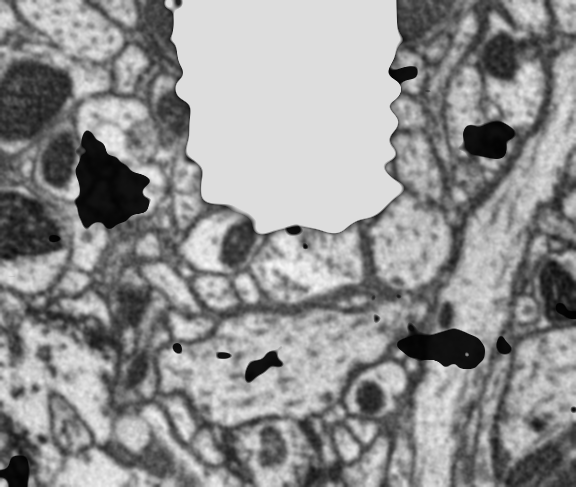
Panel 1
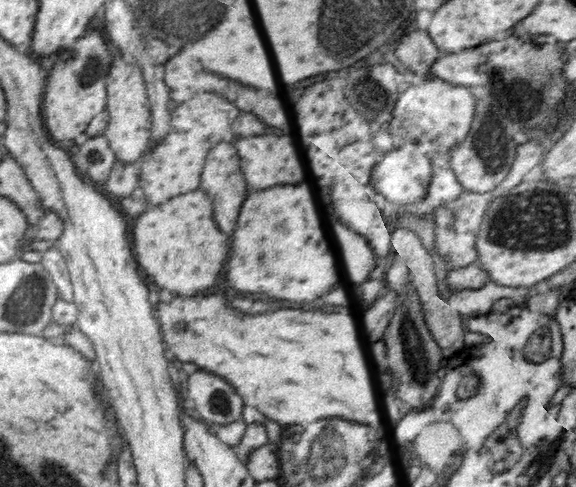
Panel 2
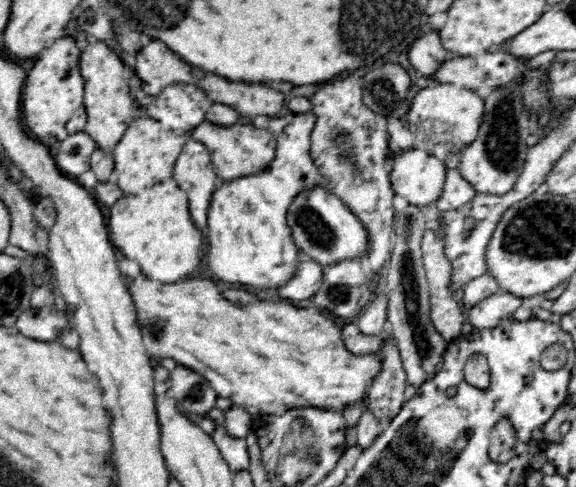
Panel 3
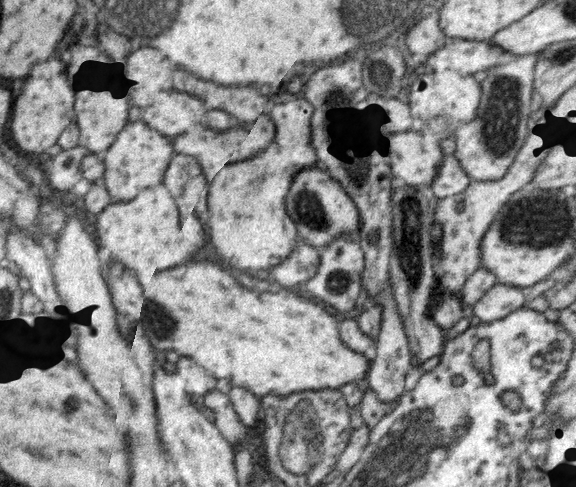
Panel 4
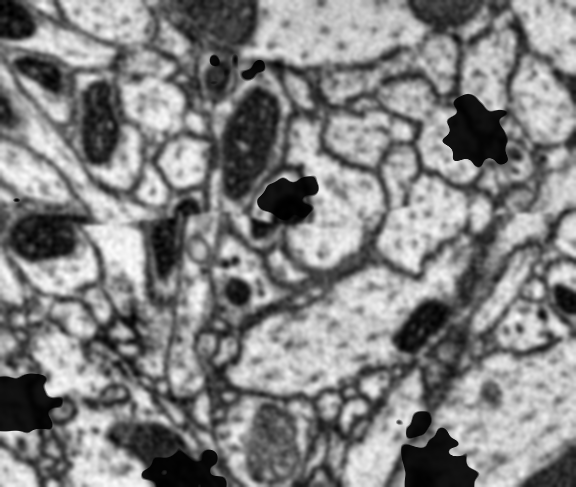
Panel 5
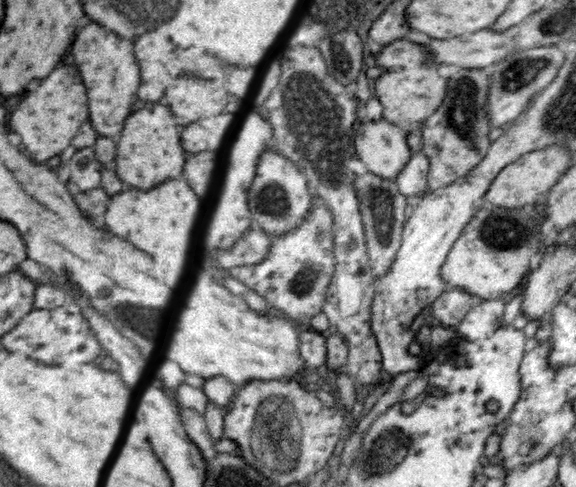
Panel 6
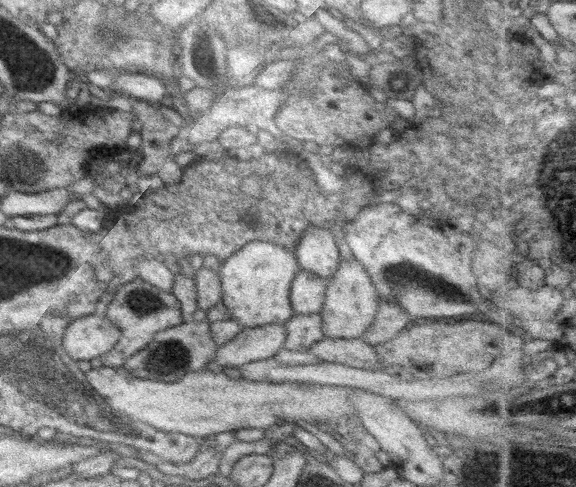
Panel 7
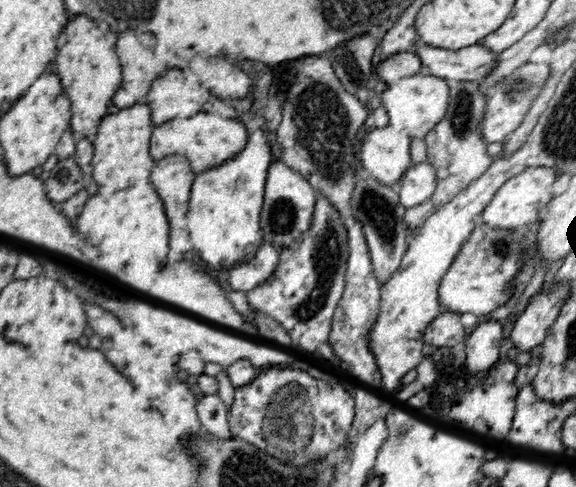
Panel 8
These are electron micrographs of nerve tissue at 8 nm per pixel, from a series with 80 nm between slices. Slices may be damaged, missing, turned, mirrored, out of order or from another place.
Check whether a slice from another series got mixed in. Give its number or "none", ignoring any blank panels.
7

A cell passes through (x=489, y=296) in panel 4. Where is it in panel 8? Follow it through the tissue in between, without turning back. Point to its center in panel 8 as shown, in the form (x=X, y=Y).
(x=483, y=346)

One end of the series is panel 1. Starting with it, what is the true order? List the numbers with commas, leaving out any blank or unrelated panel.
1, 2, 3, 4, 5, 6, 8

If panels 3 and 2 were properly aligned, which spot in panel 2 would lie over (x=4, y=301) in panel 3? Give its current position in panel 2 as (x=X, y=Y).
(x=20, y=309)

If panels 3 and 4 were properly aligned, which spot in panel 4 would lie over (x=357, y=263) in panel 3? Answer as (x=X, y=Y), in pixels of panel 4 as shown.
(x=362, y=252)

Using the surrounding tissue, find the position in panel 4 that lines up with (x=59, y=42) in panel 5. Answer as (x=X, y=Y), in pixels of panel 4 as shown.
(x=532, y=31)

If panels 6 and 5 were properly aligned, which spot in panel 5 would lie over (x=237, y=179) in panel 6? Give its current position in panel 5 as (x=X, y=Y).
(x=326, y=189)

